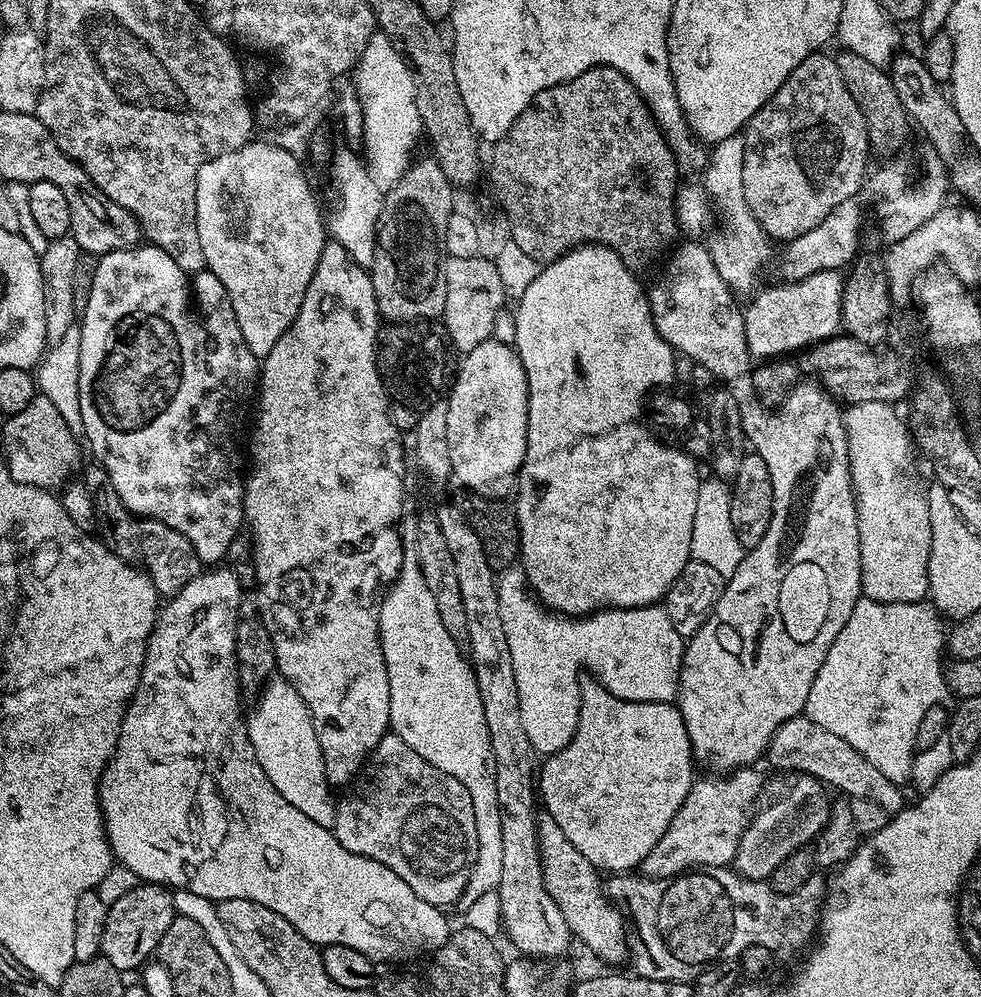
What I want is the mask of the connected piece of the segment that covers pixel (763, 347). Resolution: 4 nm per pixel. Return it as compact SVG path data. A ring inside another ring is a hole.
M839 271L815 272L805 280L780 282L777 288L757 291L743 309L749 357L760 362L784 358L837 335L841 331L840 306L845 283L845 277Z

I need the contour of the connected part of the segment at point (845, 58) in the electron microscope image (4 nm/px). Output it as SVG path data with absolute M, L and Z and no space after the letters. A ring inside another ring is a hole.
M847 50L835 55L835 62L842 74L842 80L850 91L854 102L862 110L868 126L868 140L871 149L878 152L894 152L906 140L910 119L903 108L890 75L883 67L876 66L862 56Z

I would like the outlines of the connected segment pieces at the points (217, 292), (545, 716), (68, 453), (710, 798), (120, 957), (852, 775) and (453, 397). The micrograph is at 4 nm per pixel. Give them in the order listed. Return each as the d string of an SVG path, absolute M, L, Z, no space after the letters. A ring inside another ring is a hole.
M137 246L117 252L105 252L97 259L90 302L86 302L86 310L78 327L78 398L82 402L82 436L86 444L88 439L88 444L96 455L93 456L95 463L104 468L106 474L110 474L110 482L114 482L118 498L122 498L133 516L166 522L166 526L178 530L178 534L186 534L201 565L219 565L230 549L230 542L242 532L244 524L245 477L242 473L246 468L246 452L245 449L244 452L240 449L240 439L244 436L244 419L248 416L248 407L251 404L253 407L254 397L258 392L258 357L250 354L250 346L246 346L246 338L242 338L242 330L238 330L238 318L234 318L234 310L222 282L218 282L218 278L214 278L214 274L207 270L195 273L190 279L189 273L184 272L182 266L178 266L178 262L174 262L174 258L170 258L170 254L166 254L161 248Z
M520 566L503 569L499 573L498 583L498 610L502 610L502 626L506 630L506 643L510 645L510 662L514 662L514 682L518 682L518 702L522 706L522 726L526 726L526 738L530 738L530 746L537 757L547 758L558 750L562 750L574 738L574 730L578 722L578 710L580 709L580 682L582 673L580 668L589 668L589 673L594 674L595 679L604 685L610 694L614 694L623 700L630 702L662 702L663 704L673 703L677 694L677 686L680 679L681 660L684 657L685 637L674 630L674 622L670 622L670 614L660 604L651 604L641 608L602 608L598 612L593 612L583 618L573 618L561 616L559 612L553 612L544 607L539 599L530 591L524 569Z
M36 395L26 410L18 410L18 414L8 416L5 421L4 444L8 447L6 463L8 472L18 483L56 490L56 487L59 489L73 479L72 471L81 467L81 441L77 433L66 426L66 418L58 414L58 409L54 402L50 402L50 398Z
M749 766L727 774L709 775L709 780L697 779L690 794L686 794L686 802L682 802L678 814L674 814L670 826L666 826L666 834L658 838L658 846L646 854L639 871L648 879L657 880L677 876L689 868L731 865L736 859L738 842L761 799L760 776L756 770Z
M159 884L136 887L140 888L132 888L108 904L106 926L100 939L100 956L121 974L135 973L155 953L162 934L166 934L170 922L178 915L178 908L168 897L170 892L167 887Z
M808 714L790 718L790 722L782 722L782 726L778 726L774 738L768 743L766 760L769 760L776 768L788 768L784 770L789 773L812 776L829 789L837 788L840 794L848 798L866 798L870 802L884 804L889 802L888 800L896 800L900 796L901 789L888 780L886 774L882 774L882 770L870 766L870 762L866 762L866 758L862 758L862 754L858 754L858 750L854 750L852 742L842 742L842 738L830 734L830 730L822 730L822 726L818 726L818 722L814 722L811 715Z
M490 338L463 357L460 373L447 393L446 442L450 442L452 475L461 480L480 498L504 498L513 491L520 475L520 467L526 458L526 434L528 433L528 383L526 370L511 343L503 344L497 338Z

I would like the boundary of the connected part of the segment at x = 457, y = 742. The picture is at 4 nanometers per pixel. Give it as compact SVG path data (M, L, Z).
M405 551L400 576L384 593L384 601L380 607L380 645L390 682L388 723L391 731L398 738L402 738L402 742L406 742L410 750L418 750L418 754L422 754L426 762L450 774L450 778L458 778L458 782L462 782L462 786L470 790L470 802L474 802L474 826L478 830L478 854L468 885L464 887L462 900L465 905L473 904L478 902L478 898L482 898L482 894L499 889L502 878L502 822L496 797L496 782L490 771L489 753L480 752L484 711L482 698L478 694L476 675L472 672L469 657L462 651L458 641L448 633L446 626L442 626L442 618L438 618L434 594L430 594L430 586L426 586L426 578L418 566L415 551Z

